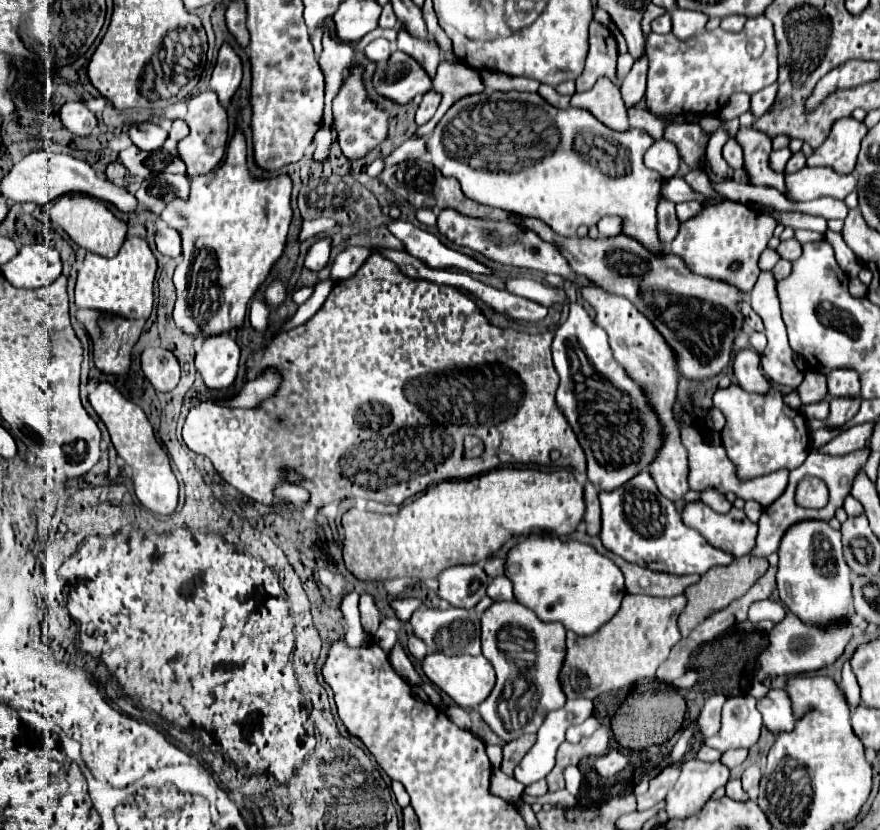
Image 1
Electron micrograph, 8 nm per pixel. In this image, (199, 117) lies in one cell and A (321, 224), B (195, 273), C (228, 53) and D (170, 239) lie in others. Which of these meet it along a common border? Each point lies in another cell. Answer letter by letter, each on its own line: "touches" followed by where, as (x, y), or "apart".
A: apart
B: touches (218, 164)
C: touches (218, 98)
D: apart

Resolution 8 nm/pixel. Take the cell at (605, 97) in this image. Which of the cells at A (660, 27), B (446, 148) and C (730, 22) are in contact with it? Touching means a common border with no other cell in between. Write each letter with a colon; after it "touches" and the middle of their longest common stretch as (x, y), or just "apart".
A: apart
B: touches (598, 119)
C: apart

